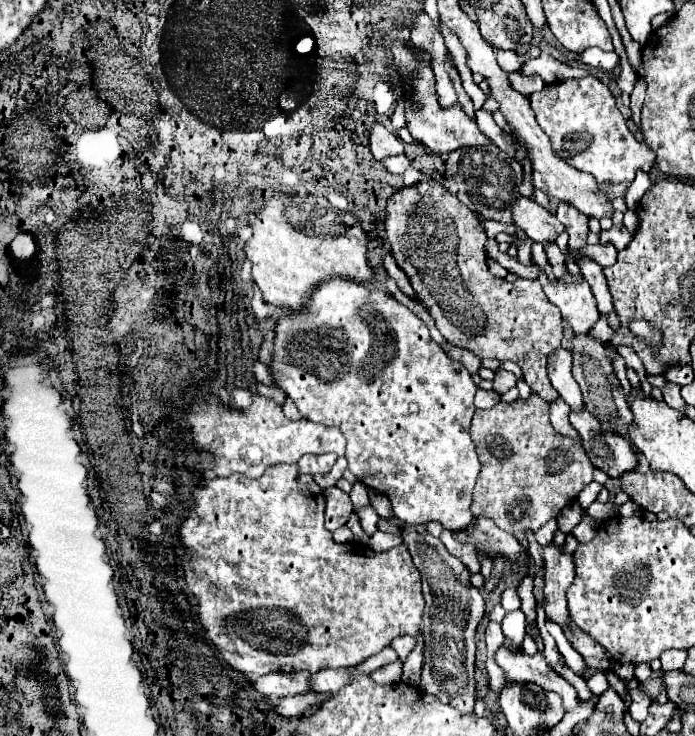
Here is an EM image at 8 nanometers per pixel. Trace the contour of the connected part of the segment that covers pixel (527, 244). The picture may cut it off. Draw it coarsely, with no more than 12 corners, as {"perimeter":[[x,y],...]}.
{"perimeter":[[526,239],[518,249],[518,261],[532,265],[532,241]]}

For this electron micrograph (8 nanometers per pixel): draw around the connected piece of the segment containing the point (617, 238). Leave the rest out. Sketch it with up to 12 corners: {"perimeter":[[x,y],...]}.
{"perimeter":[[622,227],[600,231],[600,243],[622,251],[632,235]]}

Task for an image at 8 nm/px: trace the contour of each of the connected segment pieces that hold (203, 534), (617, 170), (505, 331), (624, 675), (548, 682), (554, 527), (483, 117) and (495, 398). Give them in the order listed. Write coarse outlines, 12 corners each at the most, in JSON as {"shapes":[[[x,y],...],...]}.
{"shapes":[[[296,465],[194,489],[180,529],[236,671],[418,635],[402,543],[336,543]],[[596,77],[530,101],[556,155],[632,183],[656,155]],[[442,183],[388,199],[386,239],[450,345],[520,365],[548,403],[562,317],[494,277]],[[613,664],[612,671],[622,680],[634,678],[634,664]],[[512,653],[496,663],[512,681],[536,683],[562,697],[564,709],[580,705],[576,689],[548,669],[544,655]],[[556,519],[540,527],[534,537],[540,545],[550,545],[558,531]],[[475,112],[479,129],[510,157],[514,147],[506,141],[492,113]],[[478,389],[474,405],[478,409],[490,409],[500,403],[496,391]]]}

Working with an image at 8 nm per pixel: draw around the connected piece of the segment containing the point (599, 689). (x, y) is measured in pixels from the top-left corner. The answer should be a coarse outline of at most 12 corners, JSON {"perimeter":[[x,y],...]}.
{"perimeter":[[602,673],[588,679],[594,695],[602,695],[608,689],[608,681]]}

